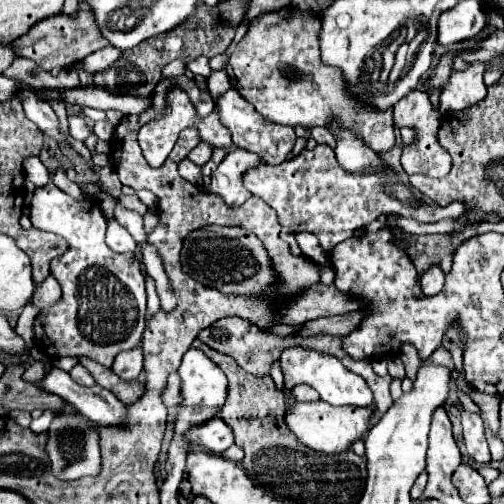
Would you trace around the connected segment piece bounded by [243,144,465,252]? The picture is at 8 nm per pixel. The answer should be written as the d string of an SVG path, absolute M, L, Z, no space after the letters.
M325 144L317 146L315 150L303 150L297 158L279 166L261 164L259 168L249 170L243 180L251 194L263 198L277 212L279 224L287 232L307 230L315 234L325 252L331 252L339 242L351 238L353 230L371 224L383 212L401 214L419 222L437 222L465 214L465 206L461 204L449 204L441 208L421 202L421 206L409 206L407 202L401 202L381 190L381 182L385 182L381 174L349 174L347 170L341 170L335 152Z

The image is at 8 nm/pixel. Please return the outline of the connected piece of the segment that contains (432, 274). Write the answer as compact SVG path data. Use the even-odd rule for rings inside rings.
M433 266L433 268L429 268L423 274L423 278L421 278L421 290L423 290L425 296L435 296L435 294L441 292L443 282L445 282L445 274L437 266Z

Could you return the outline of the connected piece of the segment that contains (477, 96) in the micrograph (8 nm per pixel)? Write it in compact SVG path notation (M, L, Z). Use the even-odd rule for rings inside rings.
M473 62L461 72L453 72L453 78L445 82L441 92L441 114L465 110L487 96L487 86L483 82L485 62Z

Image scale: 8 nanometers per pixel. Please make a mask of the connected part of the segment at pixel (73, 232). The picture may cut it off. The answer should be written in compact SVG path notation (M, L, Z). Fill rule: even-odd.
M49 182L45 188L37 188L33 202L31 202L31 222L37 230L59 234L67 240L67 250L51 260L51 272L55 274L57 282L61 284L61 302L55 306L39 312L39 316L33 322L33 334L35 346L39 344L39 350L53 356L87 356L105 368L111 368L115 356L123 350L137 348L141 344L141 336L145 330L145 276L141 272L141 262L135 258L135 254L115 254L105 244L105 230L107 220L93 200L73 200L65 192L61 192L53 182Z

